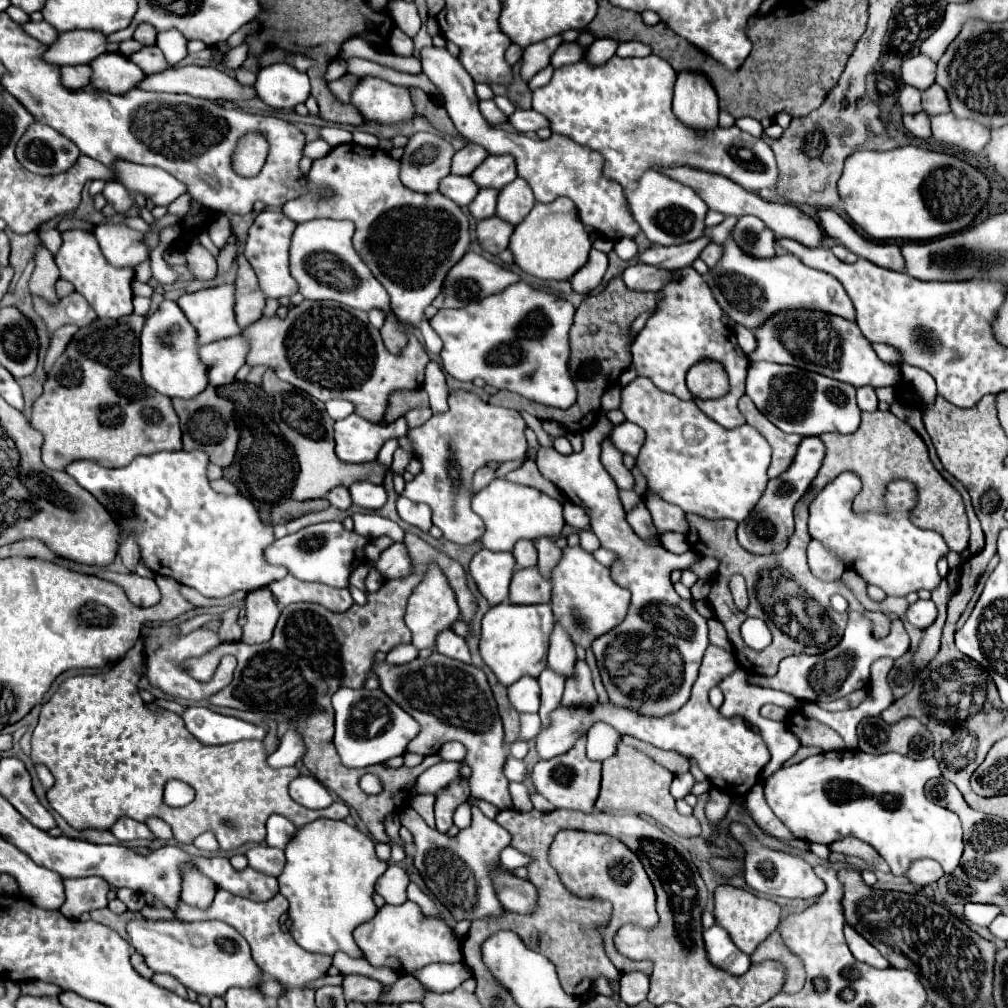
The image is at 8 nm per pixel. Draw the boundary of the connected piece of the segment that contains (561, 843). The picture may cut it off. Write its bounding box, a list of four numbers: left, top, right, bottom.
[549,829,659,975]

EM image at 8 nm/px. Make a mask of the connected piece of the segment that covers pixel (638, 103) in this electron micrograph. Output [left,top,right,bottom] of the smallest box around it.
[533,55,779,193]

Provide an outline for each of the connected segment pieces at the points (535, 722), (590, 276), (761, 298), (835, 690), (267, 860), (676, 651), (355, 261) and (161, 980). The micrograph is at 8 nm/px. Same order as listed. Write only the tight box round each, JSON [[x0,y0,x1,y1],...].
[[521,713,541,741],[571,249,609,293],[709,241,855,329],[748,613,909,701],[247,845,285,877],[535,417,709,715],[289,219,391,313],[151,973,187,997]]

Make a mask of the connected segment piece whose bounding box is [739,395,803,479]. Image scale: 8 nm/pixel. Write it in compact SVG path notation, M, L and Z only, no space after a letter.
M743 395L739 399L739 409L745 415L747 423L753 425L767 439L767 443L771 445L771 449L773 449L773 461L769 465L767 474L770 479L778 477L793 463L793 457L795 457L797 447L799 447L799 443L801 443L803 437L801 435L787 435L781 429L777 429L775 425L771 425L763 417L763 414L757 411L757 407L753 405L753 402L747 395Z

